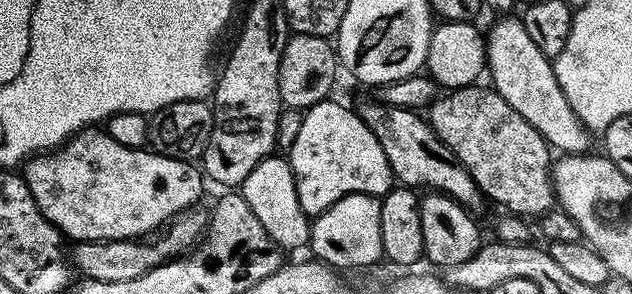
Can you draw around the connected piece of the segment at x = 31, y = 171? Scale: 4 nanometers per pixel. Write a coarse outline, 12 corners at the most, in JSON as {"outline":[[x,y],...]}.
{"outline":[[89,127],[29,157],[76,243],[155,234],[199,202],[187,160]]}

